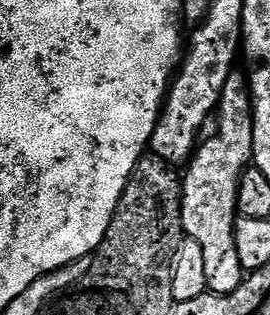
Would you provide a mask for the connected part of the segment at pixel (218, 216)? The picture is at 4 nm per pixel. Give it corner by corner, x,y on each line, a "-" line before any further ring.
235,72
228,76
228,80
224,84
224,92
218,101
216,121
218,124
216,136
205,139
195,149
192,157
189,159
188,165
185,167
185,169
187,168
186,174
184,173
184,177
182,178
182,229
185,237
196,240
196,244
200,244
200,248
204,248
204,276
206,277
207,291
212,294
231,294
232,292
236,292
236,288
241,286
244,281
244,271
240,264
240,255
236,250
236,228
234,226
238,223
240,217
238,212
238,189
240,188
242,174
251,165
254,157
254,100
250,96
250,83
245,73

